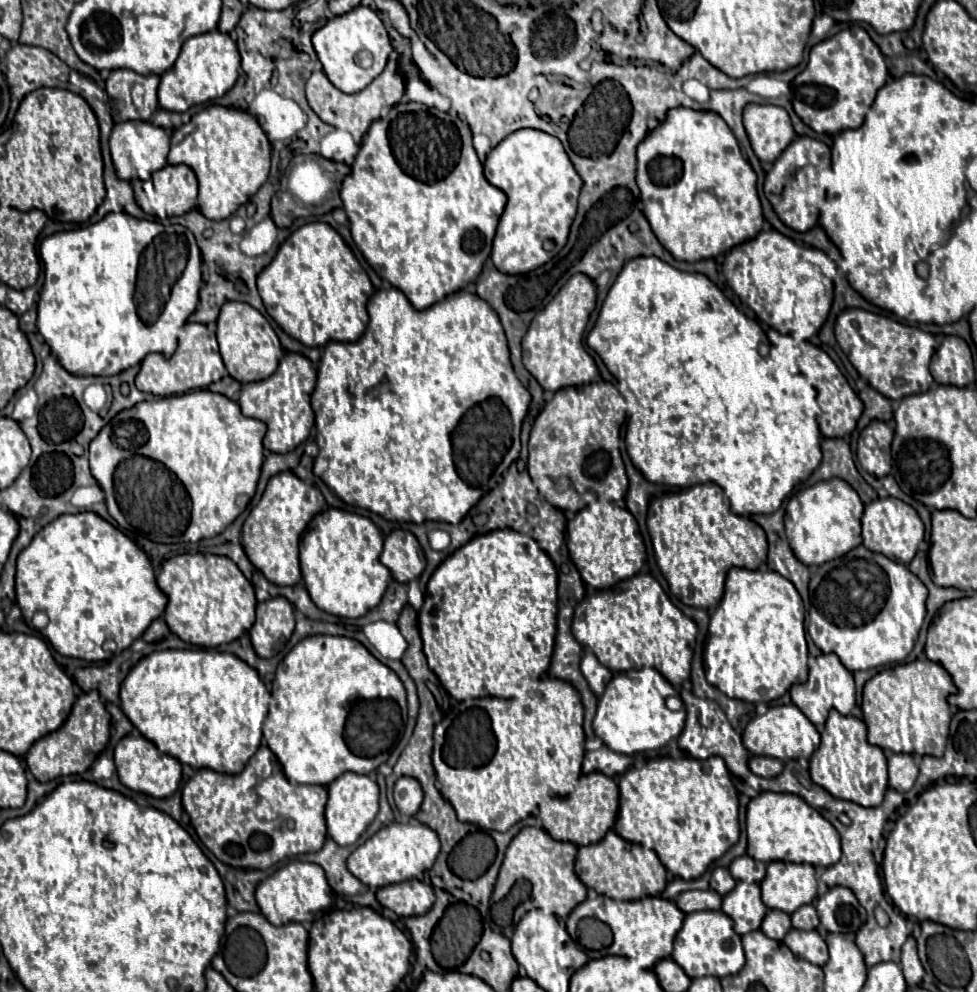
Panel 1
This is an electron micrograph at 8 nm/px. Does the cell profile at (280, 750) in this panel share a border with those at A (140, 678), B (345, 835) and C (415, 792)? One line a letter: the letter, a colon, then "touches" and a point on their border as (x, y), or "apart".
A: touches (270, 703)
B: touches (349, 771)
C: apart

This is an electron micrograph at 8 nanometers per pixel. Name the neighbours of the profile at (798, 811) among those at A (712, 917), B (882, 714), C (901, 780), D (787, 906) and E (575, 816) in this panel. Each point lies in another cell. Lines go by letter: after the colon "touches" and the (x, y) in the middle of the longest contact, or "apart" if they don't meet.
A: apart
B: apart
C: apart
D: touches (792, 862)
E: apart

